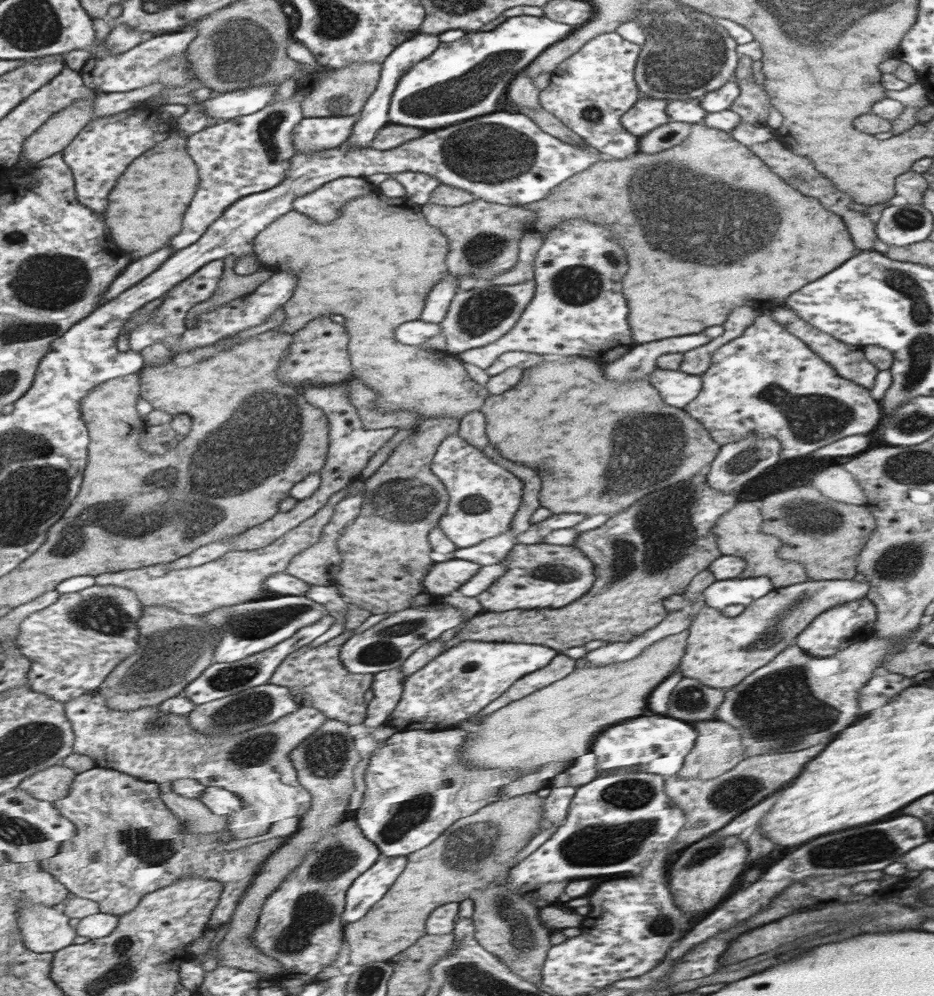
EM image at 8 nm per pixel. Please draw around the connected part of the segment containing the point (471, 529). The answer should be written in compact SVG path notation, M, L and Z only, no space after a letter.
M457 434L448 436L445 442L442 442L431 468L449 492L449 506L441 516L438 528L457 548L473 547L484 540L509 535L514 515L522 503L524 482L520 478L491 461L479 448Z

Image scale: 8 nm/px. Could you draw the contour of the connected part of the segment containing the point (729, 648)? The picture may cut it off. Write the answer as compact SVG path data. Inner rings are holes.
M868 578L865 582L812 579L770 591L748 604L738 616L724 616L718 609L706 606L688 628L690 652L686 652L679 668L684 676L696 678L710 688L736 687L748 674L758 671L792 646L797 636L822 612L866 598L871 587Z

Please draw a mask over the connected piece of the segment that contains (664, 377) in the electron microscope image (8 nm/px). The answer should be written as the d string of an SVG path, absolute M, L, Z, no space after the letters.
M656 369L647 378L660 393L665 404L684 409L701 393L704 381L701 375L690 375L679 370Z

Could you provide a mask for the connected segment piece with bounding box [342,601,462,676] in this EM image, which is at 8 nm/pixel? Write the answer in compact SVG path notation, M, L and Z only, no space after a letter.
M432 602L420 608L399 609L361 634L352 634L342 649L342 660L346 669L354 675L374 675L394 670L402 666L406 659L425 646L430 640L438 639L442 632L458 626L462 622L462 611L441 602Z

